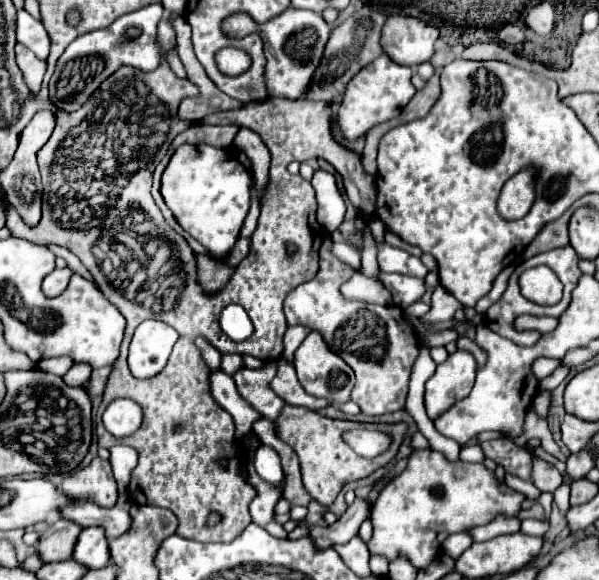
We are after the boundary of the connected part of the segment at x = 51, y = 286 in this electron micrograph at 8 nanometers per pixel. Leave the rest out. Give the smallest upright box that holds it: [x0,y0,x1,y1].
[43,267,73,297]

